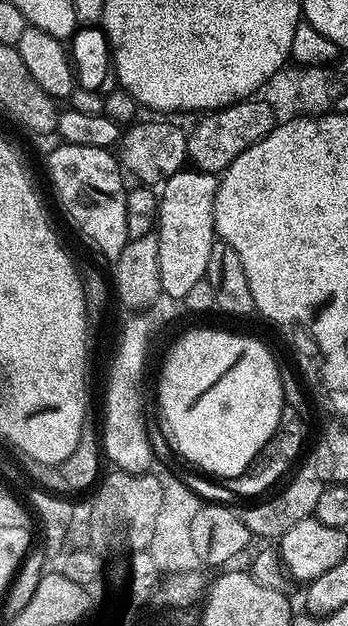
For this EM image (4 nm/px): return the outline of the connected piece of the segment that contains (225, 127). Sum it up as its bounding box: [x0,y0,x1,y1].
[188,100,278,175]

